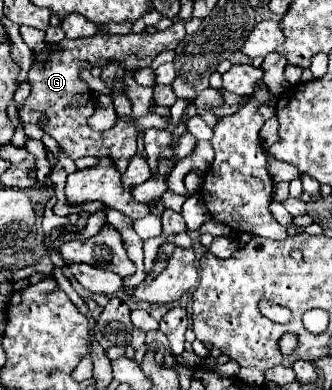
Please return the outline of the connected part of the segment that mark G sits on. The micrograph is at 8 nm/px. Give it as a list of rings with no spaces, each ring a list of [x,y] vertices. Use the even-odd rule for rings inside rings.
[[[175,22],[169,30],[165,32],[141,32],[141,34],[127,34],[127,36],[109,36],[109,34],[99,34],[99,36],[93,36],[93,38],[77,38],[77,40],[71,40],[71,38],[63,38],[59,44],[47,44],[39,54],[33,56],[33,64],[31,64],[31,70],[27,74],[27,82],[31,84],[31,94],[25,98],[25,102],[19,104],[19,116],[25,124],[37,124],[41,118],[47,120],[47,124],[43,126],[43,132],[47,132],[49,136],[53,136],[57,140],[57,144],[63,148],[63,152],[71,158],[71,160],[77,160],[77,158],[83,158],[83,156],[109,156],[109,158],[133,158],[135,152],[137,152],[137,130],[135,130],[135,120],[149,114],[151,112],[151,98],[153,94],[151,92],[133,92],[133,88],[129,88],[127,92],[127,98],[131,100],[131,106],[133,106],[133,118],[131,122],[119,118],[115,128],[113,130],[107,130],[107,132],[95,132],[89,124],[87,124],[87,118],[95,112],[95,96],[91,92],[91,88],[81,80],[79,72],[81,70],[91,70],[91,68],[105,68],[109,62],[119,62],[121,68],[129,70],[129,72],[135,72],[135,70],[141,70],[141,68],[147,68],[151,66],[153,58],[163,52],[163,50],[175,50],[177,44],[185,38],[185,22]]]

